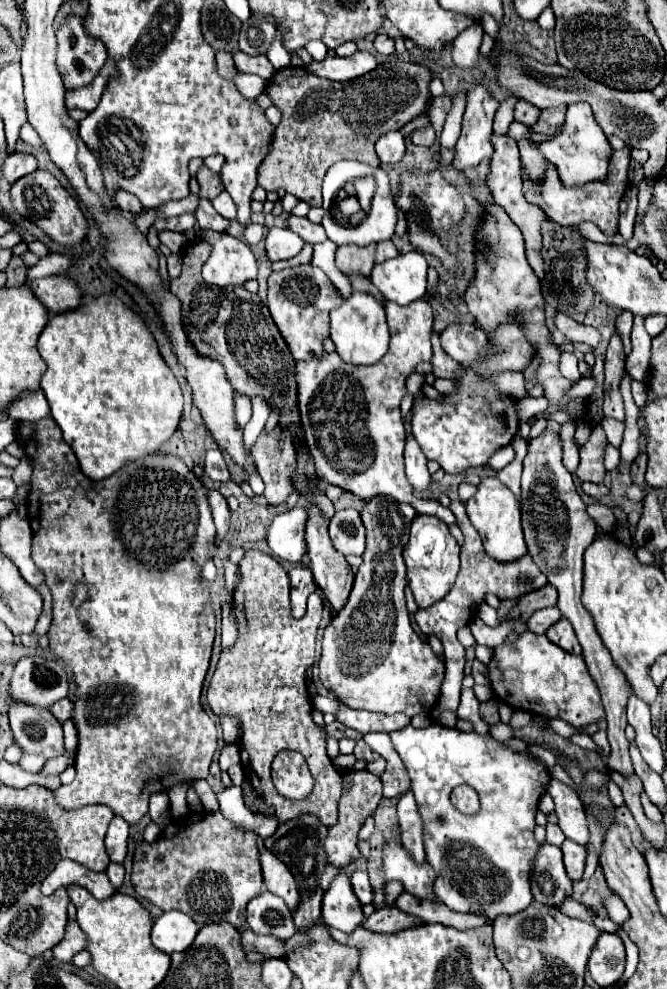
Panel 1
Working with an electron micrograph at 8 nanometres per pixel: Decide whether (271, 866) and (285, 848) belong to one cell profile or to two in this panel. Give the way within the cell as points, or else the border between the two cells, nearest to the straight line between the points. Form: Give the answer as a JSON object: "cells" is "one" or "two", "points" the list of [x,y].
{"cells":"two","points":[[263,840],[264,847],[281,862],[284,862],[295,877],[298,891],[301,895],[301,903],[297,910],[295,910],[295,913],[292,913]]}

